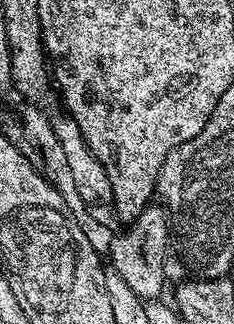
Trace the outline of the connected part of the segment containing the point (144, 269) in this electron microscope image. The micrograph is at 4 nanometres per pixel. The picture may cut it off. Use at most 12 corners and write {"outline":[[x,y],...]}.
{"outline":[[150,204],[116,233],[112,271],[147,302],[165,284],[168,209]]}

